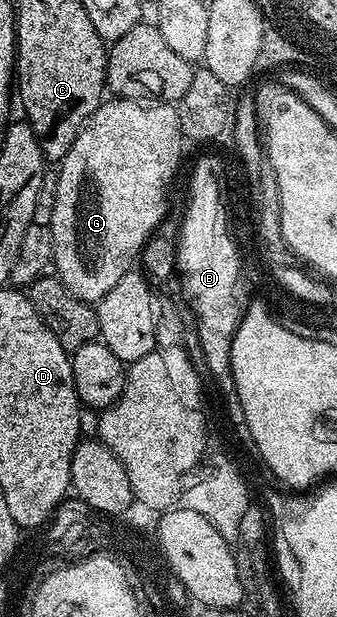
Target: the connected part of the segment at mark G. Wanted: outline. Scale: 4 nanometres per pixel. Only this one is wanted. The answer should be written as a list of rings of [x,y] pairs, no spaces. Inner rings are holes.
[[[128,97],[107,99],[104,100],[102,105],[99,105],[97,107],[97,111],[93,111],[93,115],[87,119],[86,123],[83,124],[83,126],[81,127],[81,131],[77,135],[77,139],[73,139],[73,147],[69,147],[69,151],[63,157],[63,160],[58,162],[57,169],[59,169],[59,178],[57,178],[55,181],[55,202],[53,202],[51,205],[51,219],[49,219],[53,251],[55,252],[54,272],[57,274],[59,280],[63,282],[63,285],[67,288],[67,290],[73,295],[77,295],[77,299],[81,299],[82,301],[86,301],[88,303],[98,303],[99,300],[105,295],[109,295],[109,291],[113,291],[113,287],[117,282],[119,282],[119,280],[121,279],[121,275],[132,272],[134,265],[131,264],[133,264],[134,261],[136,264],[136,262],[140,260],[141,254],[143,252],[143,244],[151,238],[151,234],[154,233],[160,225],[164,224],[166,217],[163,216],[165,216],[167,213],[167,188],[170,187],[171,180],[174,179],[175,172],[177,172],[179,169],[179,160],[181,160],[183,157],[183,145],[185,146],[185,138],[183,132],[181,131],[181,127],[179,126],[178,108],[176,108],[174,104],[168,103],[166,101],[152,100],[150,103],[148,103],[147,101],[134,101],[133,99],[129,99]]]

